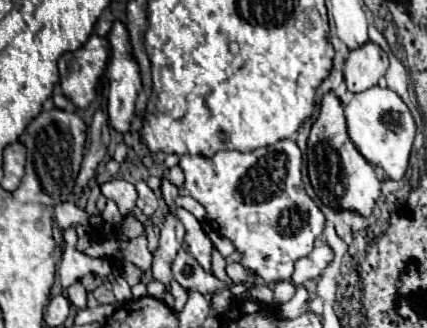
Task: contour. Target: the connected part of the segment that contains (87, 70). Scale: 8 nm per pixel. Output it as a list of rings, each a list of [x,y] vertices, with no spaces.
[[[91,34],[77,52],[67,52],[59,58],[61,88],[75,106],[87,108],[93,102],[99,76],[107,66],[107,58],[109,42],[99,34]]]

